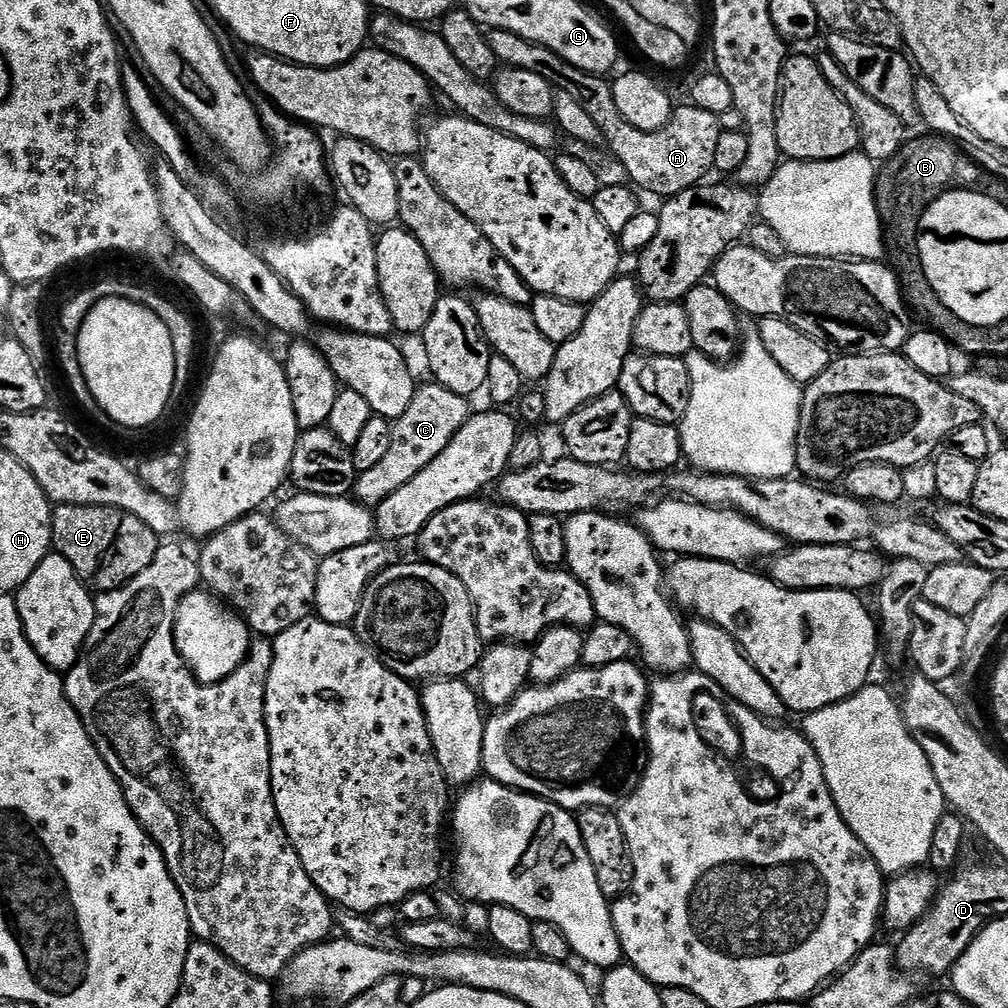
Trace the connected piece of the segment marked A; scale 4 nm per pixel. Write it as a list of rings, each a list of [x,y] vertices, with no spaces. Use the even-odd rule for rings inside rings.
[[[510,30],[489,31],[487,38],[490,50],[494,50],[497,61],[503,67],[530,70],[530,74],[539,74],[546,78],[546,82],[550,82],[556,92],[570,94],[580,103],[582,110],[586,110],[586,114],[594,118],[603,143],[608,143],[609,150],[616,155],[617,162],[629,176],[627,179],[637,189],[645,188],[660,196],[659,198],[677,196],[697,187],[707,177],[704,175],[713,171],[714,149],[718,146],[721,130],[720,117],[710,114],[710,110],[702,110],[688,102],[685,103],[685,108],[677,107],[673,111],[662,130],[638,130],[630,126],[630,122],[626,122],[622,114],[618,114],[618,106],[614,106],[612,85],[603,75],[578,70],[578,66],[570,66],[570,62],[554,54],[554,50],[530,42],[518,34],[510,34]]]

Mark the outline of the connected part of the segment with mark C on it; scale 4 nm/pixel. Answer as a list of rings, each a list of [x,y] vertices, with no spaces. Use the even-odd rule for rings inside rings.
[[[435,382],[427,383],[421,383],[417,387],[414,394],[414,402],[410,402],[410,410],[406,410],[406,414],[402,414],[402,418],[394,421],[392,426],[394,443],[390,446],[386,458],[382,458],[382,462],[378,462],[378,466],[374,466],[371,470],[366,470],[357,475],[354,496],[359,503],[365,506],[378,505],[387,496],[394,494],[394,490],[398,490],[398,486],[406,486],[406,482],[410,482],[410,478],[414,478],[414,474],[426,470],[426,466],[430,466],[434,462],[434,458],[438,458],[438,454],[442,454],[450,446],[454,436],[467,423],[470,415],[470,409],[468,409],[468,404],[470,404],[469,397],[454,394],[454,390],[446,390],[441,384]]]

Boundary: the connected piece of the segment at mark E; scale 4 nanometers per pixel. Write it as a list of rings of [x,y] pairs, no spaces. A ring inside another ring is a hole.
[[[58,504],[52,509],[52,548],[59,556],[66,558],[70,566],[74,566],[81,582],[97,593],[113,592],[115,588],[122,587],[138,574],[142,574],[142,570],[146,570],[150,562],[154,562],[161,543],[161,537],[156,536],[154,530],[150,530],[150,526],[142,522],[142,518],[136,518],[134,514],[121,508],[89,504]]]

